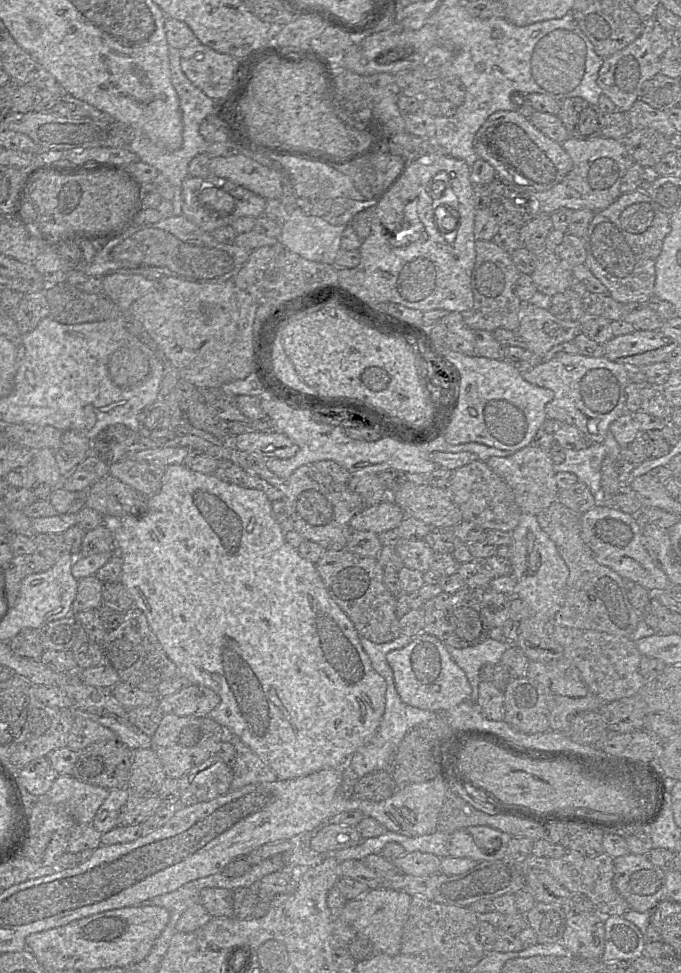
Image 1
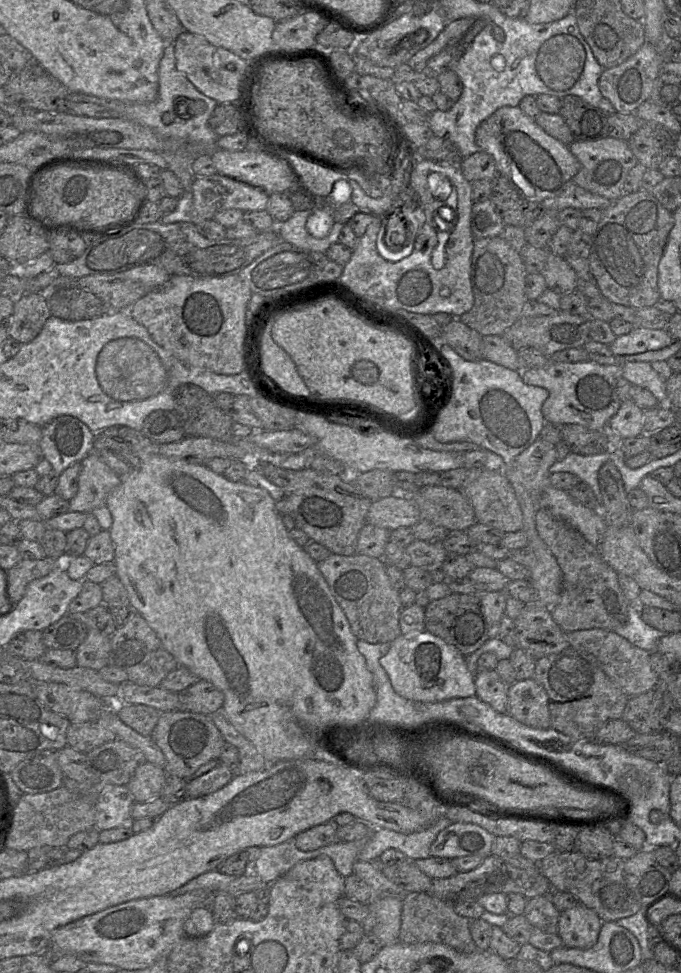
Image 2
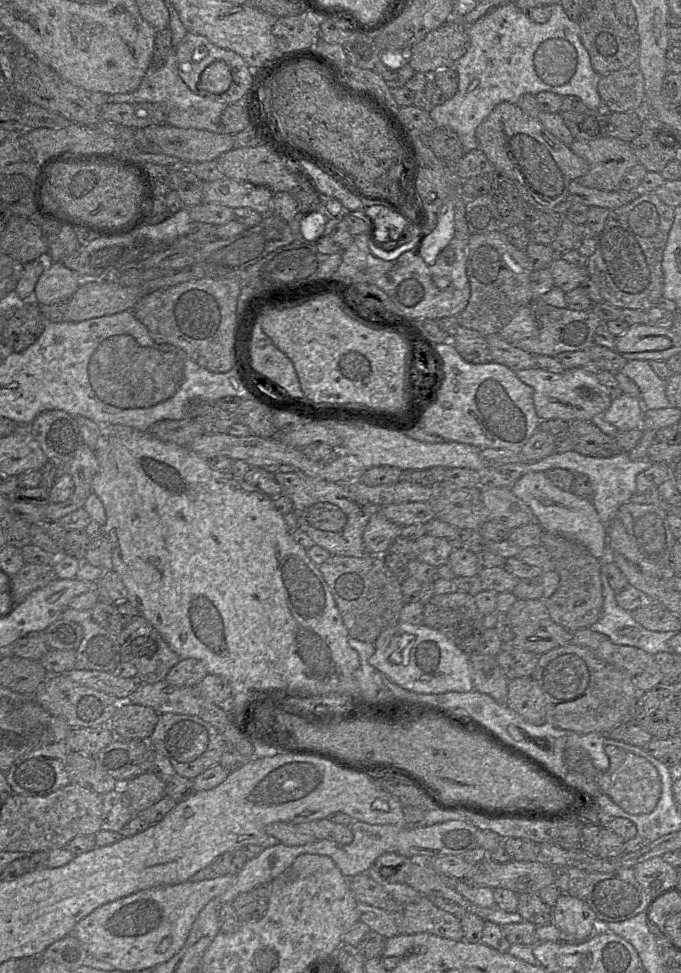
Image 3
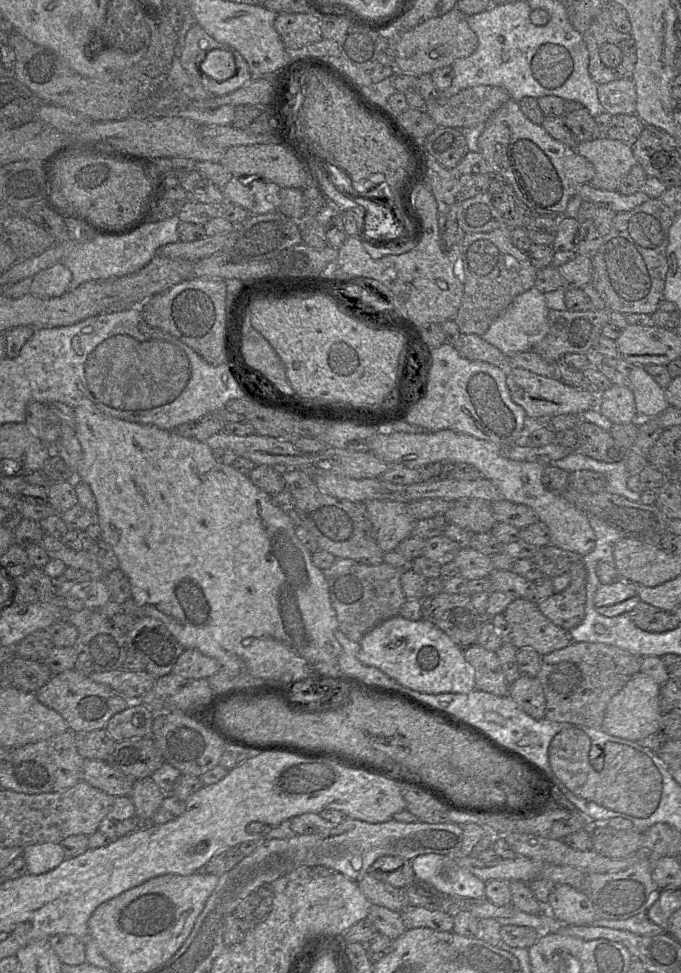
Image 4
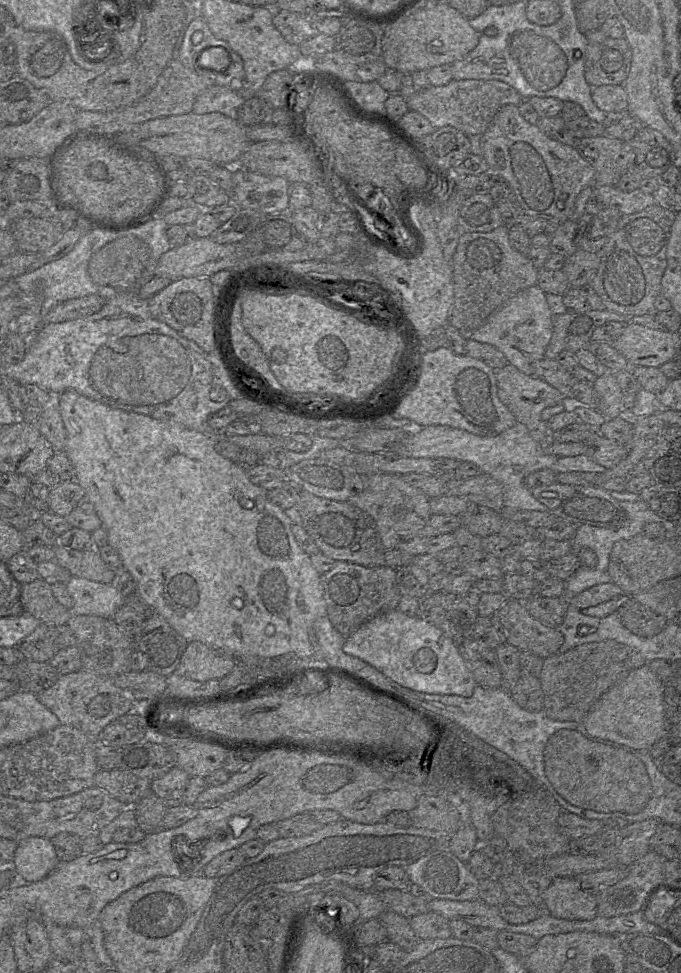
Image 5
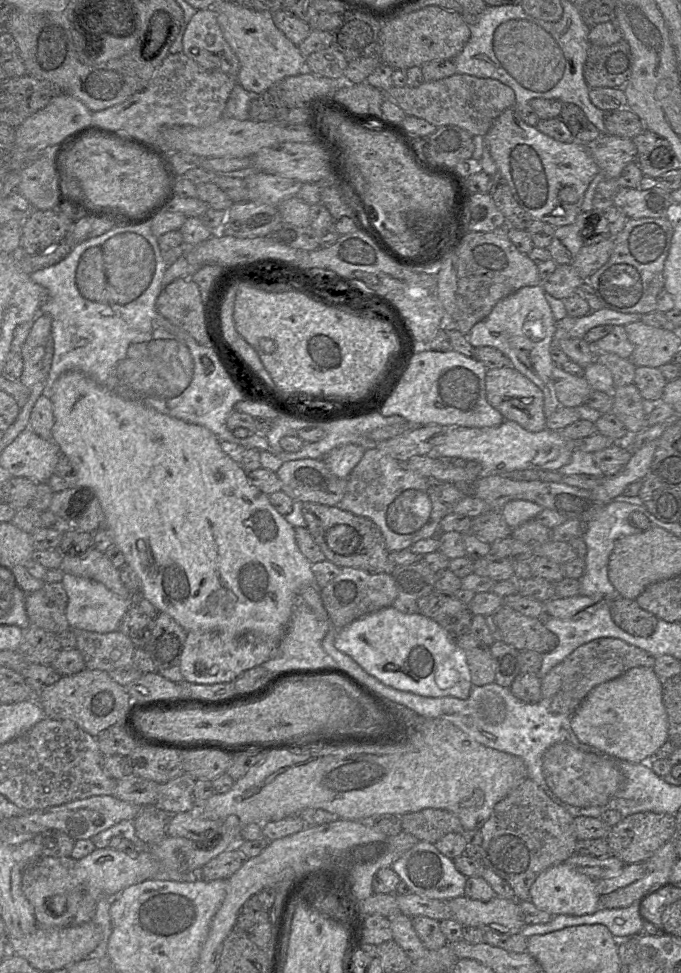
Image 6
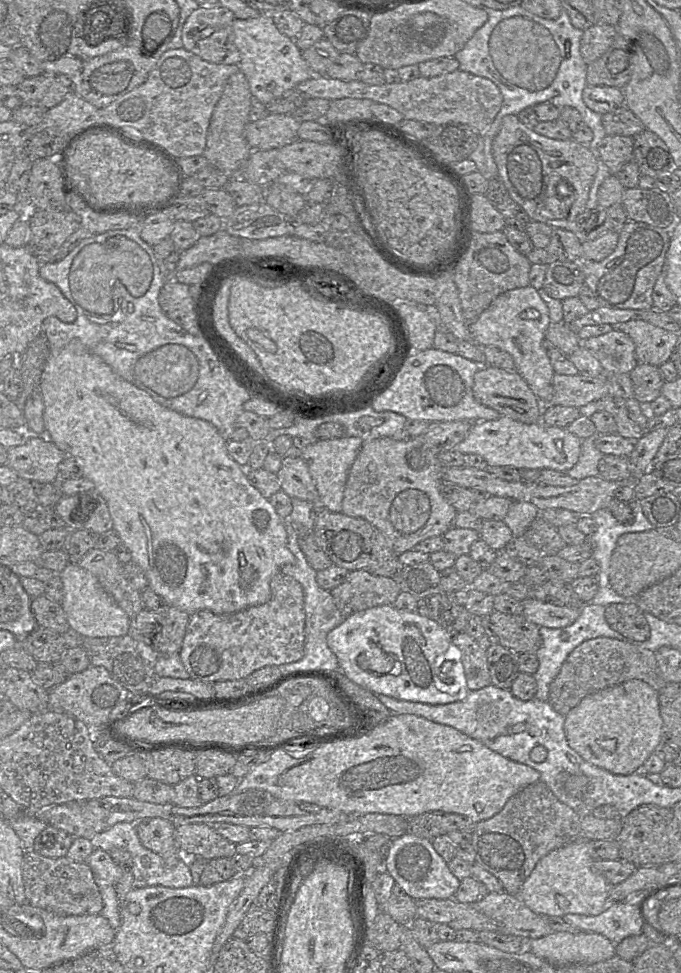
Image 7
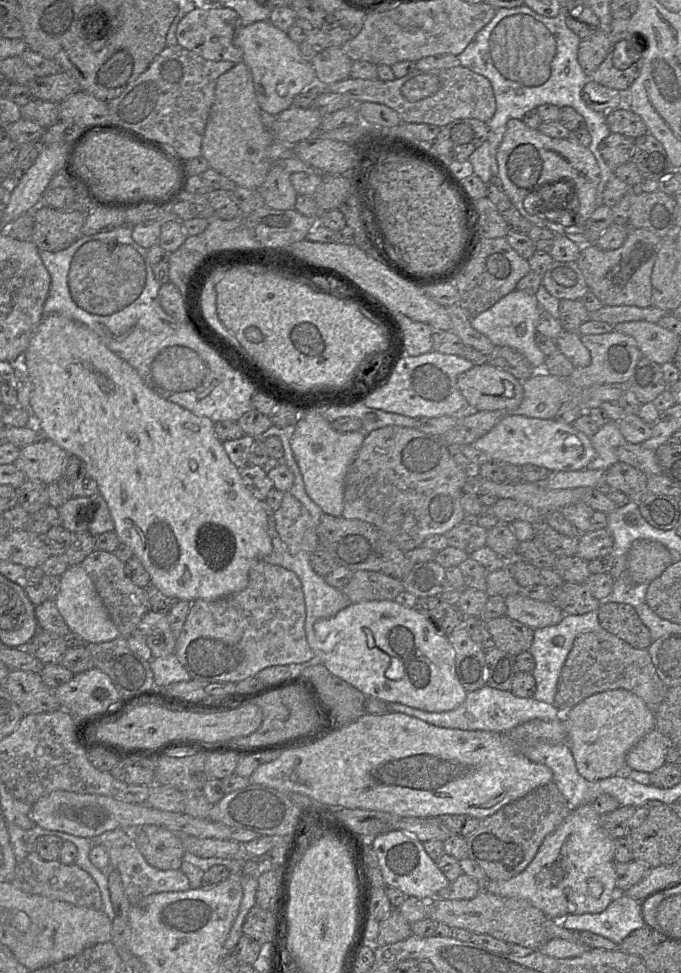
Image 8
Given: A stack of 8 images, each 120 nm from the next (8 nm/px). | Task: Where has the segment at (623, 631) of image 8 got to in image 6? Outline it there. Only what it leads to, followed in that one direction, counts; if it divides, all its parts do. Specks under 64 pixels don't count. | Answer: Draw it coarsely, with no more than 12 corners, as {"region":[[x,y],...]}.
{"region":[[635,599],[609,601],[613,622],[623,631],[648,637],[658,618]]}

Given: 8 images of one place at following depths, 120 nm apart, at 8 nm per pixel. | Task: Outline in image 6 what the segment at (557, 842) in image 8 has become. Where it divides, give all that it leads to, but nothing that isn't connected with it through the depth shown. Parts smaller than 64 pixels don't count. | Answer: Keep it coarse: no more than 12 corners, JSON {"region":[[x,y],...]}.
{"region":[[565,863],[539,874],[529,901],[552,916],[592,914],[596,880]]}

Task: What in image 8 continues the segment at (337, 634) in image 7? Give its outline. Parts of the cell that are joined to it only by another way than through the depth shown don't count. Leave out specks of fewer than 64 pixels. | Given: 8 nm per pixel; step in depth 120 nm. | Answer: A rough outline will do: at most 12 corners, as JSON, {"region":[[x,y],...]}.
{"region":[[395,600],[313,629],[321,664],[367,697],[456,709],[448,636]]}

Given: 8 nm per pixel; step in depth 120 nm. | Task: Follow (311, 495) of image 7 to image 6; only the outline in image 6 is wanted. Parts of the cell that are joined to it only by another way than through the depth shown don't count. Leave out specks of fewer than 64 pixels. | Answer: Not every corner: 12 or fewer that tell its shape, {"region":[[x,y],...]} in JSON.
{"region":[[322,458],[283,462],[293,501],[336,506],[347,479]]}

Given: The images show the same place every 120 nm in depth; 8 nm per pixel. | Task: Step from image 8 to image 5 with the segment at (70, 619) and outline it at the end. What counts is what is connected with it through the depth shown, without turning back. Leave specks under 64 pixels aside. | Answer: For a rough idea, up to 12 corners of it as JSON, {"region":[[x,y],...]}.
{"region":[[72,576],[75,615],[113,618],[126,596],[109,583]]}

